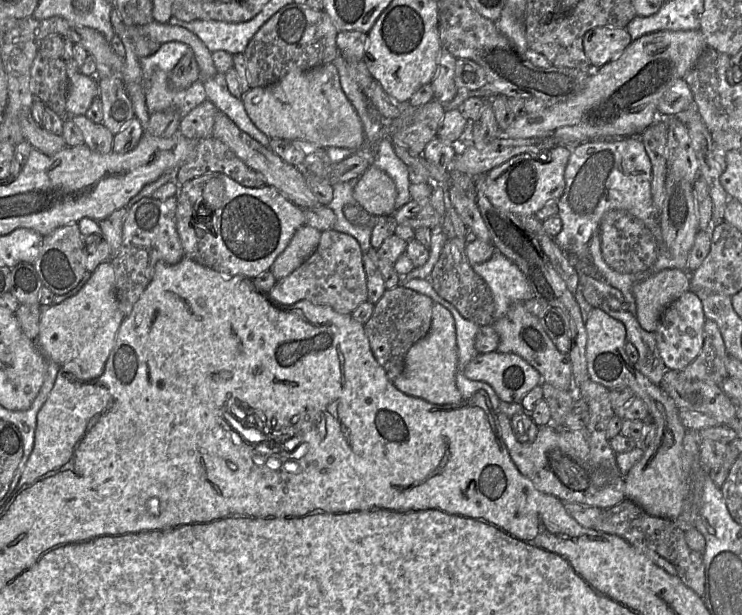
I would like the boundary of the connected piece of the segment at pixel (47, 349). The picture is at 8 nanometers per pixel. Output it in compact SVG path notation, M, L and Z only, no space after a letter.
M109 260L96 268L90 279L77 294L59 304L43 307L36 344L46 360L52 360L59 367L67 362L76 361L84 379L94 379L103 373L109 353L114 346L117 332L125 318L116 297L115 283L114 268L111 260Z

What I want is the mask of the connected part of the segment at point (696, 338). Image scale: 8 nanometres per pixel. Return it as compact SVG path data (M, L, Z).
M692 290L682 294L664 309L654 334L658 351L668 369L681 371L699 355L706 319L702 301Z

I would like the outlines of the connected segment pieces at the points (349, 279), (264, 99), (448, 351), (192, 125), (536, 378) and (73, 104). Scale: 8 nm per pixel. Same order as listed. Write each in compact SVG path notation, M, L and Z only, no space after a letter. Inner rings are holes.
M334 229L323 231L313 254L287 277L278 280L270 290L269 297L282 305L308 300L314 304L329 306L342 314L351 314L368 300L363 251L358 241L351 235Z
M327 63L308 70L292 70L278 81L243 94L245 110L270 139L304 140L324 148L360 150L366 146L363 123L343 92L337 67Z
M434 302L430 330L408 350L403 371L393 380L393 385L406 395L422 398L433 404L458 403L463 400L456 383L457 373L455 320L448 309Z
M206 99L182 118L179 132L189 139L204 139L213 136L214 119L218 109Z
M492 351L478 353L463 370L470 380L489 384L499 399L518 403L535 386L541 385L541 375L523 358L514 353Z
M78 71L68 83L66 114L70 117L85 115L97 97L99 97L97 78L83 75Z

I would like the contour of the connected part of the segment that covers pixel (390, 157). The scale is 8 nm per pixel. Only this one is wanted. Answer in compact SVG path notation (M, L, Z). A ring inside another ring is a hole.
M384 138L375 148L373 164L387 173L395 182L397 198L395 210L411 200L408 166L396 155L391 138Z

